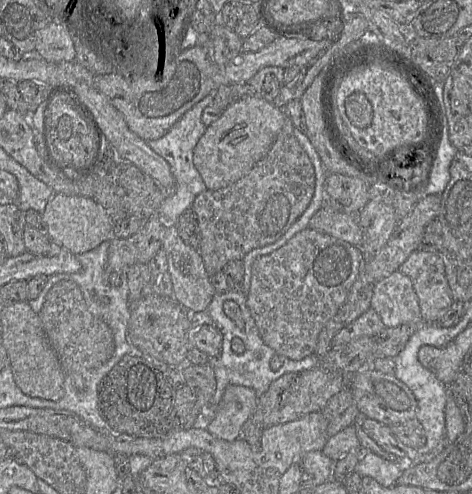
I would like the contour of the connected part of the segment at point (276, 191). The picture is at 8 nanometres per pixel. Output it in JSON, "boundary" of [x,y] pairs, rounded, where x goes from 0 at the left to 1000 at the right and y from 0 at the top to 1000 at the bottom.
{"boundary":[[[612,235],[559,320],[515,360],[464,385],[422,393],[409,411],[426,494],[422,512],[447,561],[494,526],[511,526],[540,502],[581,492],[650,423],[667,387],[667,344],[621,269]]]}

